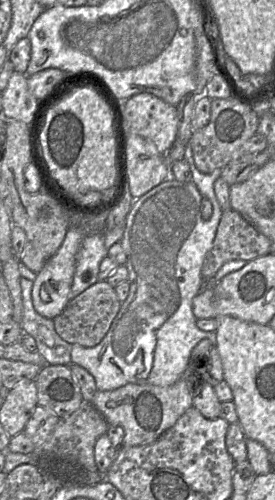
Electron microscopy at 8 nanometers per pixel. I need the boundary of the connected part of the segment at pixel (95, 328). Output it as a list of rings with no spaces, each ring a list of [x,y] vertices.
[[[106,280],[98,281],[78,296],[70,300],[62,313],[53,320],[57,334],[69,344],[83,347],[94,347],[99,344],[109,331],[119,312],[121,303],[112,287]]]

